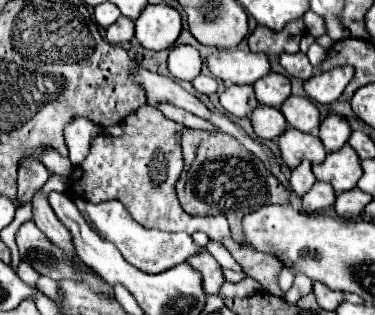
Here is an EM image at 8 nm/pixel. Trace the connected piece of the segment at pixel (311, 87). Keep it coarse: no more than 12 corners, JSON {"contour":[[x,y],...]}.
{"contour":[[351,66],[311,76],[305,92],[313,102],[333,104],[353,78]]}

